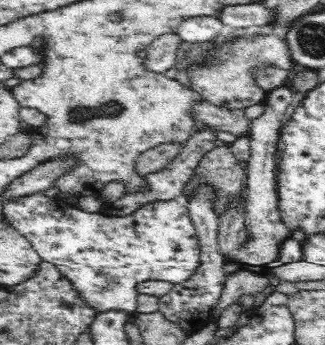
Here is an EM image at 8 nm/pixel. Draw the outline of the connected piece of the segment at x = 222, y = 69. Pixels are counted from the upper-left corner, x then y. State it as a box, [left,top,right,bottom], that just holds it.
[185,34,296,110]

